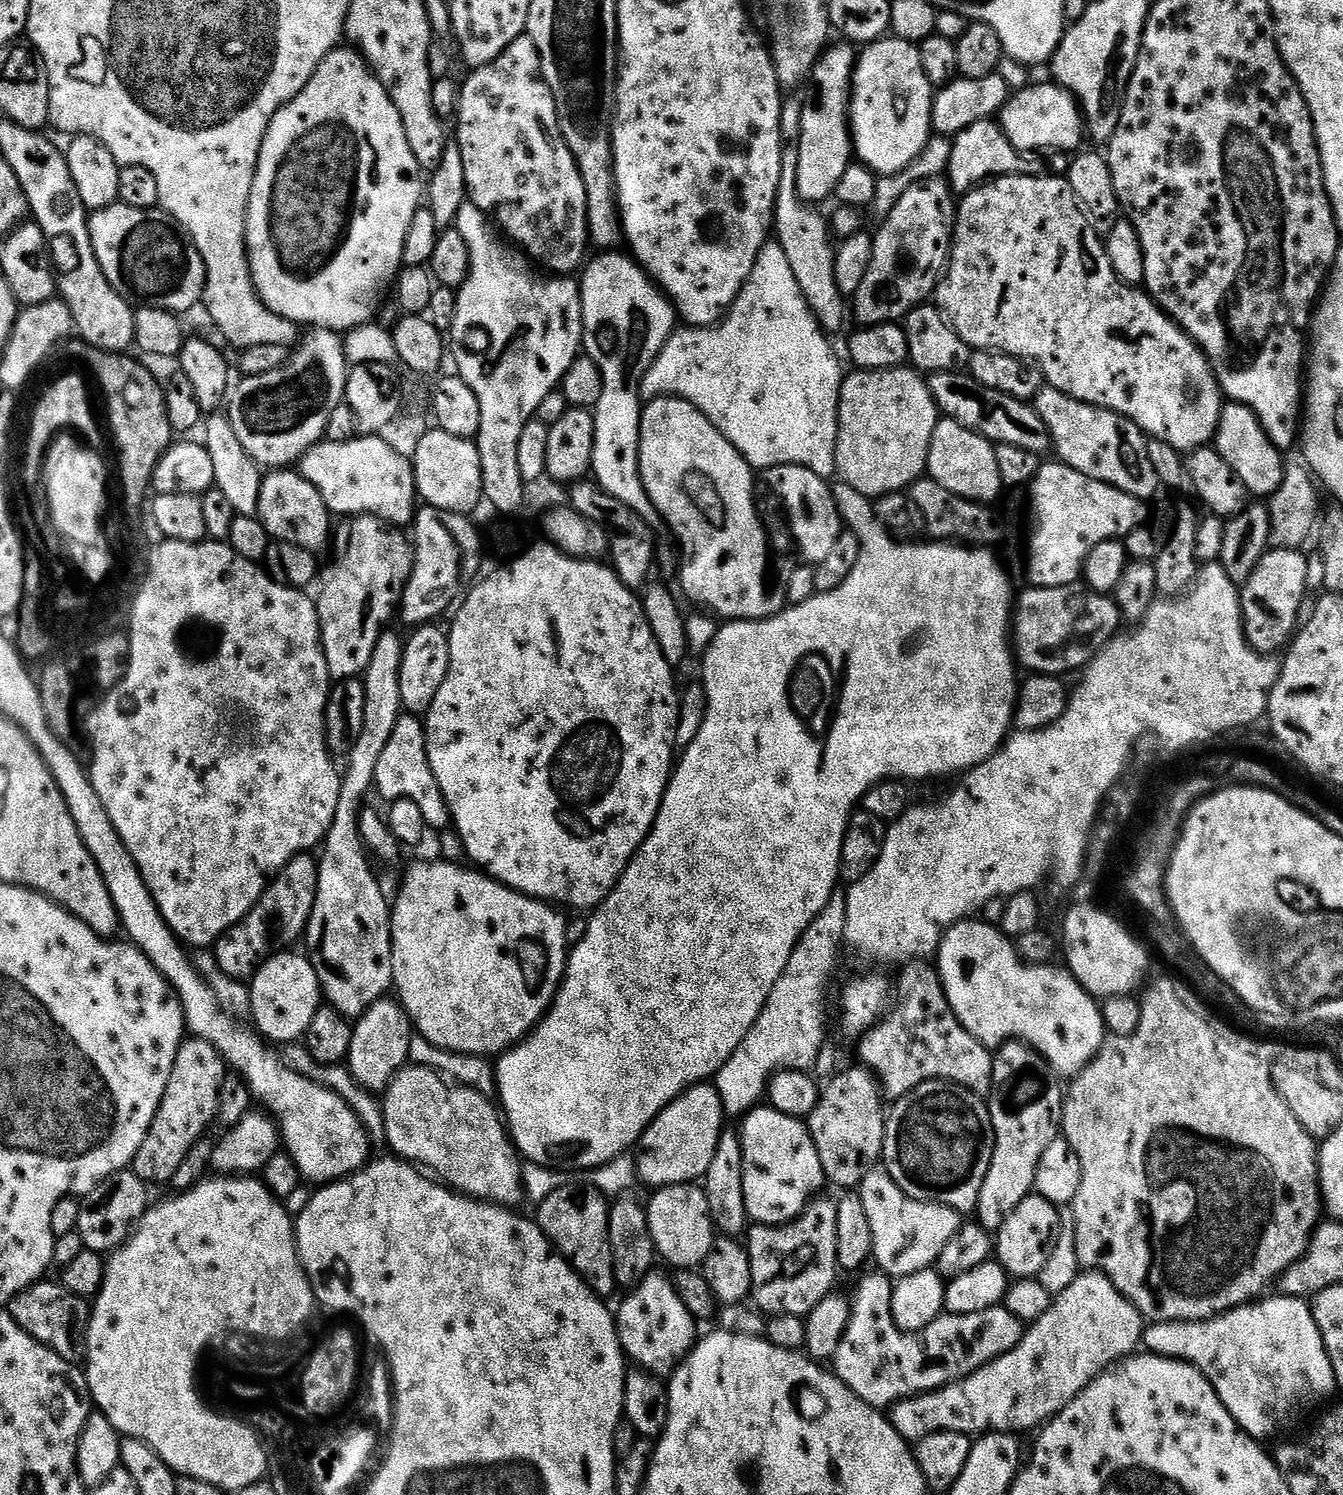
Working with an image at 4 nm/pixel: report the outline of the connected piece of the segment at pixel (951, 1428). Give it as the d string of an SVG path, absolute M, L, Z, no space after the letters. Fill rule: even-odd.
M1081 1271L1066 1290L1054 1297L1050 1310L1027 1325L1018 1346L945 1388L899 1400L887 1413L888 1420L903 1440L909 1442L939 1432L964 1432L976 1438L990 1432L1021 1434L1031 1428L1039 1429L1057 1416L1101 1372L1107 1372L1117 1362L1133 1355L1141 1347L1145 1327L1146 1321L1139 1310L1116 1289L1106 1274Z

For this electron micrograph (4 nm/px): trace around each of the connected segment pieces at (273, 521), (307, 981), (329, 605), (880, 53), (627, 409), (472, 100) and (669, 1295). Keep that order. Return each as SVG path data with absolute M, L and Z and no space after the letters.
M272 470L264 476L258 519L273 541L302 548L313 554L321 554L327 548L329 551L333 517L326 502L322 502L322 494L318 494L318 490L314 490L314 486L310 486L310 482L306 482L306 478L299 471Z
M296 950L269 956L250 980L251 1019L256 1019L255 1027L263 1037L269 1041L277 1040L280 1046L303 1041L308 1035L310 1022L314 1022L314 1014L322 1006L320 979L311 959L292 951Z
M354 516L341 524L344 525L340 529L337 527L334 532L336 561L333 562L316 600L316 613L320 619L320 646L324 650L329 677L336 682L359 677L370 666L374 646L386 630L387 624L384 623L391 616L393 619L406 582L412 576L414 559L414 545L405 533L404 536L400 533L403 531L399 527L379 520L376 516Z
M895 38L867 45L852 69L850 131L855 159L880 178L910 167L933 135L933 95L932 83L922 74L917 45Z
M608 250L603 254L596 254L593 260L591 257L583 265L584 277L579 277L578 280L584 327L582 348L602 374L602 394L595 408L591 409L594 418L594 454L590 472L603 492L609 492L618 502L634 510L640 519L652 522L657 519L658 513L650 502L640 477L640 379L646 374L646 370L650 370L654 358L658 358L662 346L677 327L678 317L672 301L660 291L656 281L648 277L648 273L631 255L621 252Z
M527 34L517 37L498 54L498 58L488 65L471 69L468 74L458 88L454 117L454 143L462 150L467 199L478 205L498 228L500 223L499 231L513 245L523 249L539 267L541 264L544 267L541 269L552 274L572 274L576 267L577 271L585 263L584 251L590 248L586 186L582 186L582 174L574 162L574 154L570 154L570 146L566 146L566 138L562 138L554 94L544 81L534 38Z
M659 1270L643 1276L640 1283L625 1296L628 1297L621 1302L620 1309L617 1307L614 1312L616 1333L625 1357L651 1376L671 1377L698 1339L697 1321L692 1319L690 1310L682 1306L682 1298L678 1298L671 1279L667 1275L664 1277Z

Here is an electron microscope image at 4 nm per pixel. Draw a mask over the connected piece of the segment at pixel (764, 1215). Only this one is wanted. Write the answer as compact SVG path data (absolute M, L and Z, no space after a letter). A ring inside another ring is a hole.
M757 1106L743 1117L744 1124L738 1128L744 1159L742 1174L742 1193L745 1194L745 1214L749 1221L756 1224L786 1224L796 1219L808 1203L817 1195L820 1187L825 1187L822 1162L818 1158L818 1150L808 1133L808 1125L803 1119L782 1114L771 1106Z

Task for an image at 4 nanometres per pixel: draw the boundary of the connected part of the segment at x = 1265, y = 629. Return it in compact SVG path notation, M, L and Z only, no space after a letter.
M1272 548L1240 588L1240 612L1244 615L1244 638L1256 652L1276 654L1293 639L1297 631L1298 608L1306 593L1307 558L1294 548Z

